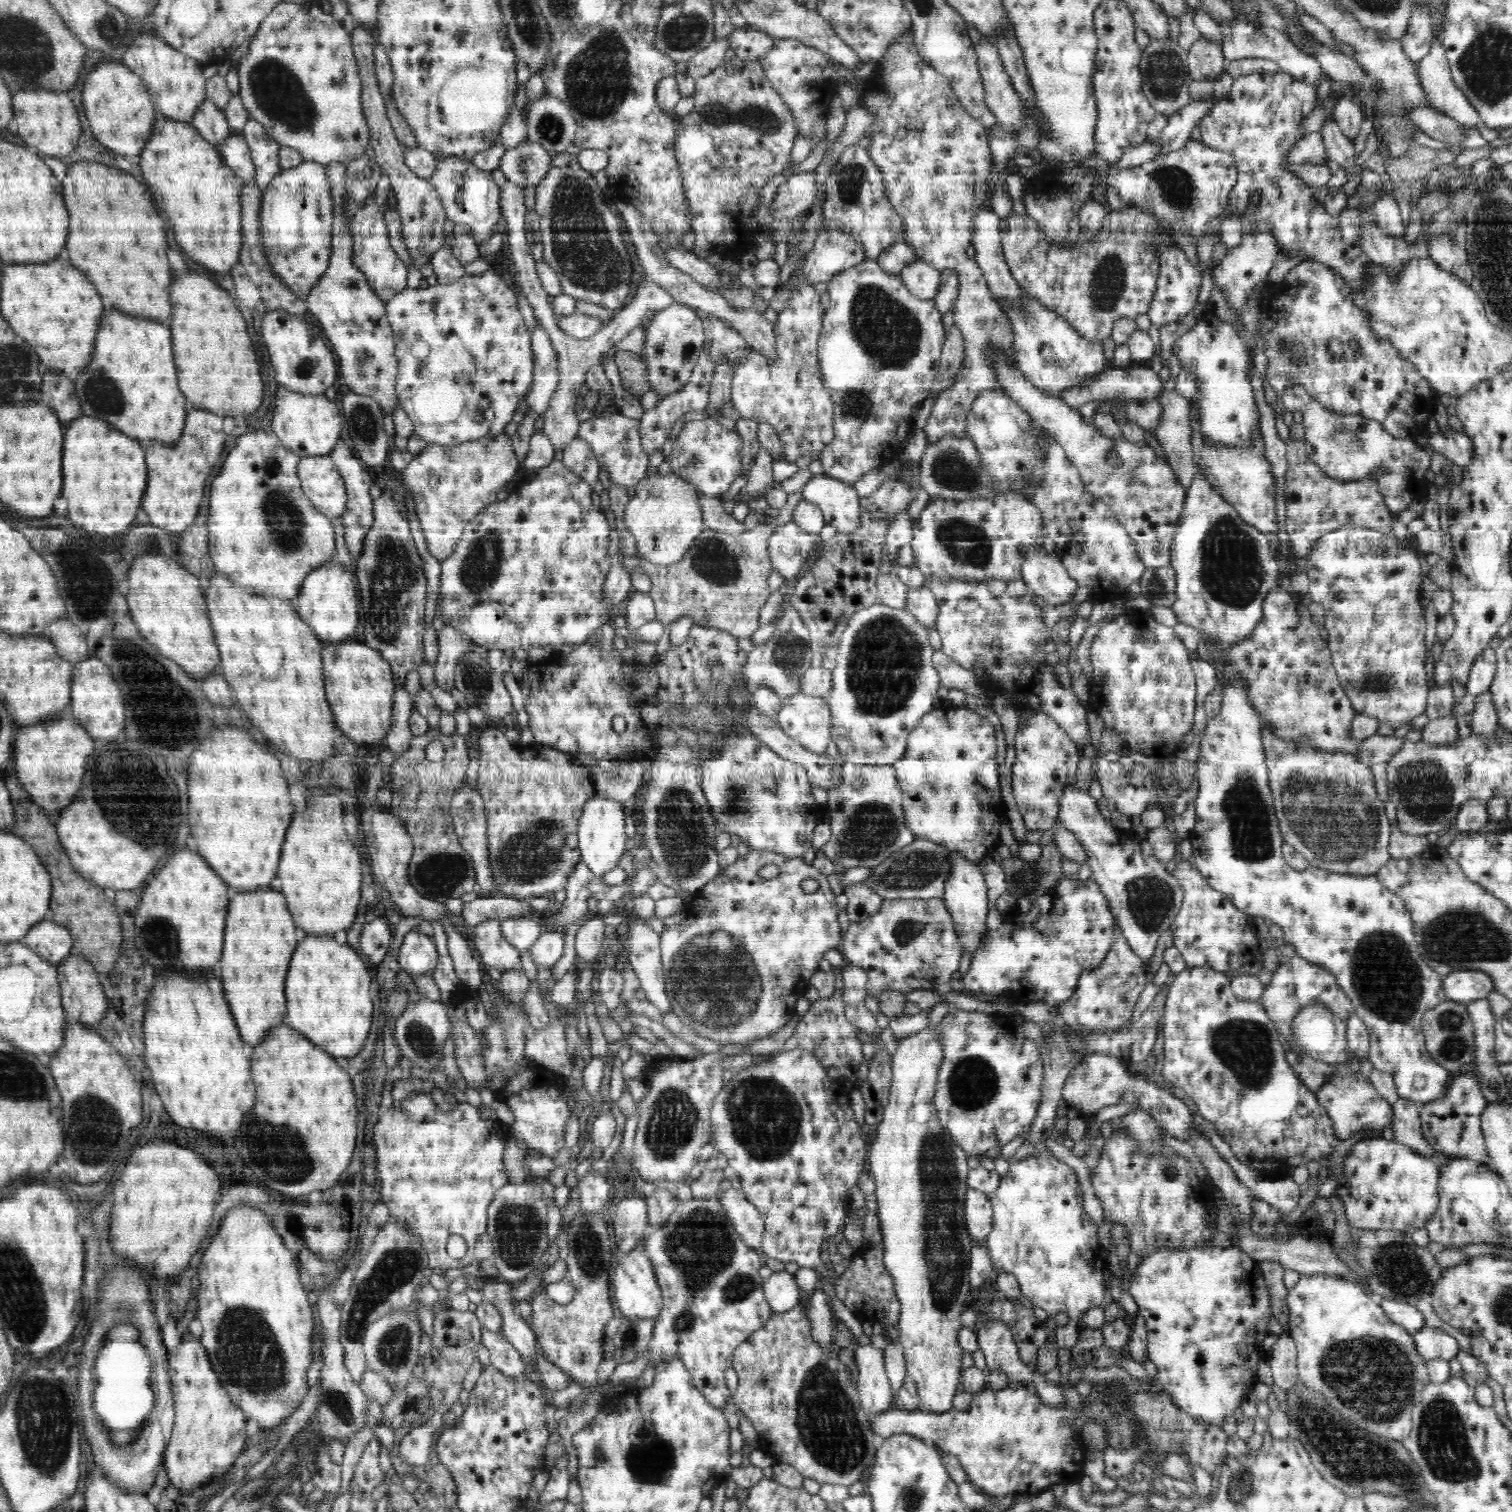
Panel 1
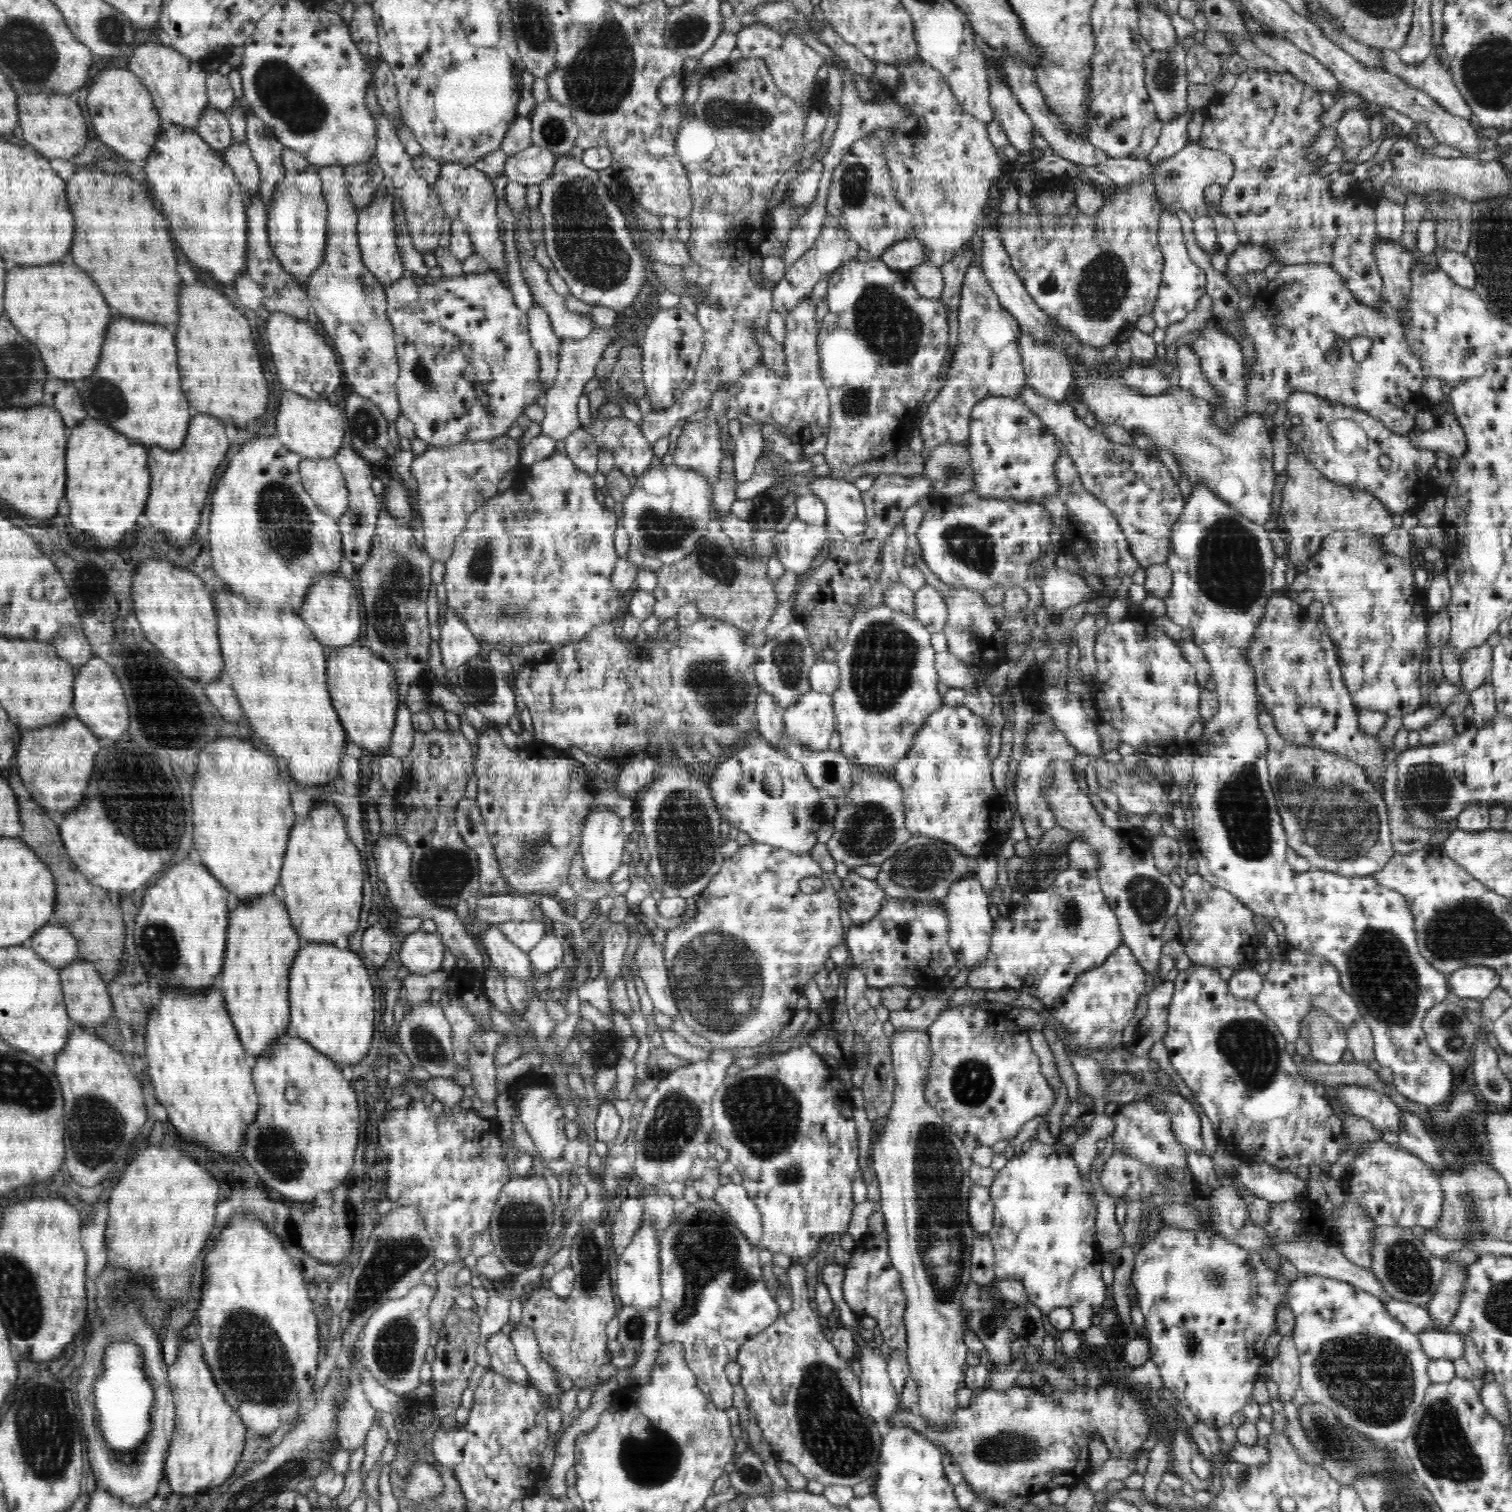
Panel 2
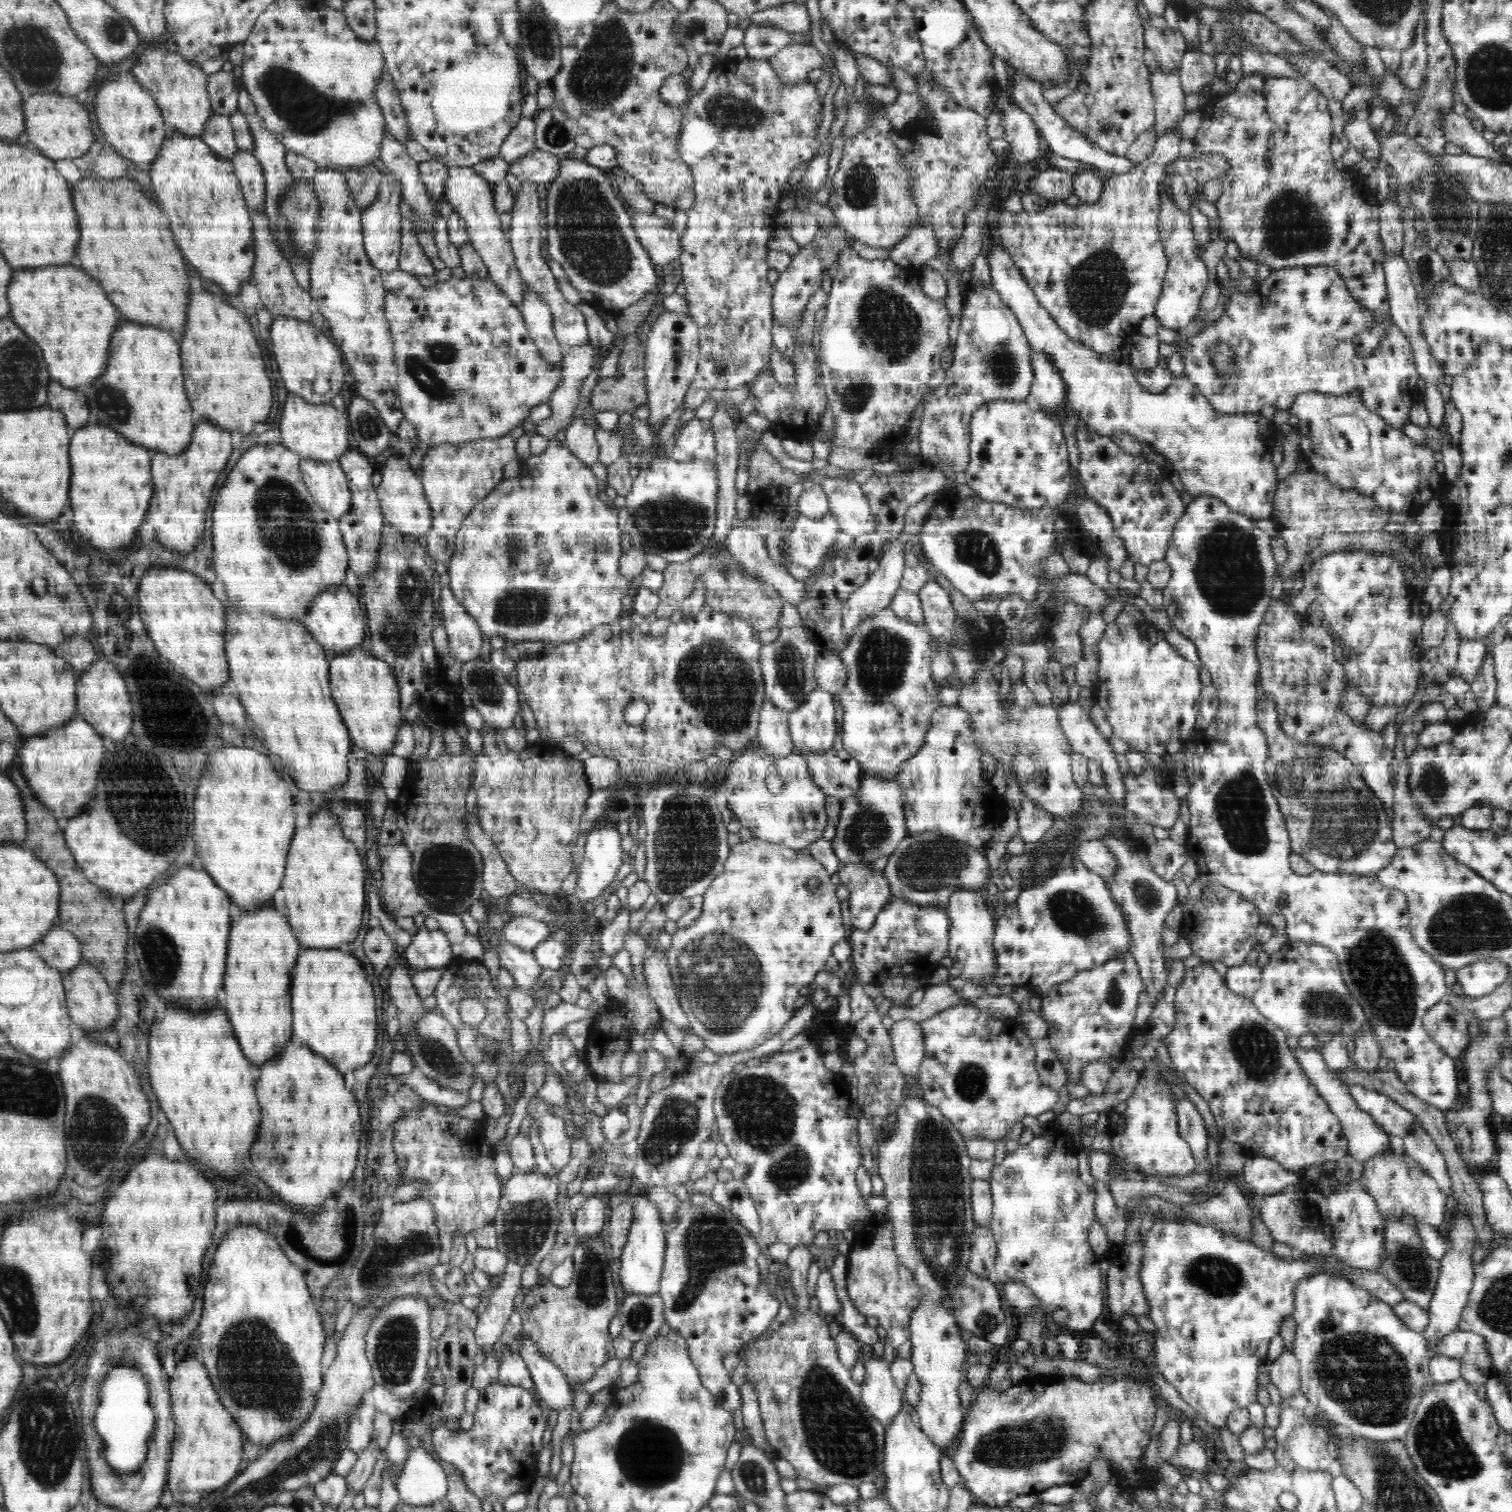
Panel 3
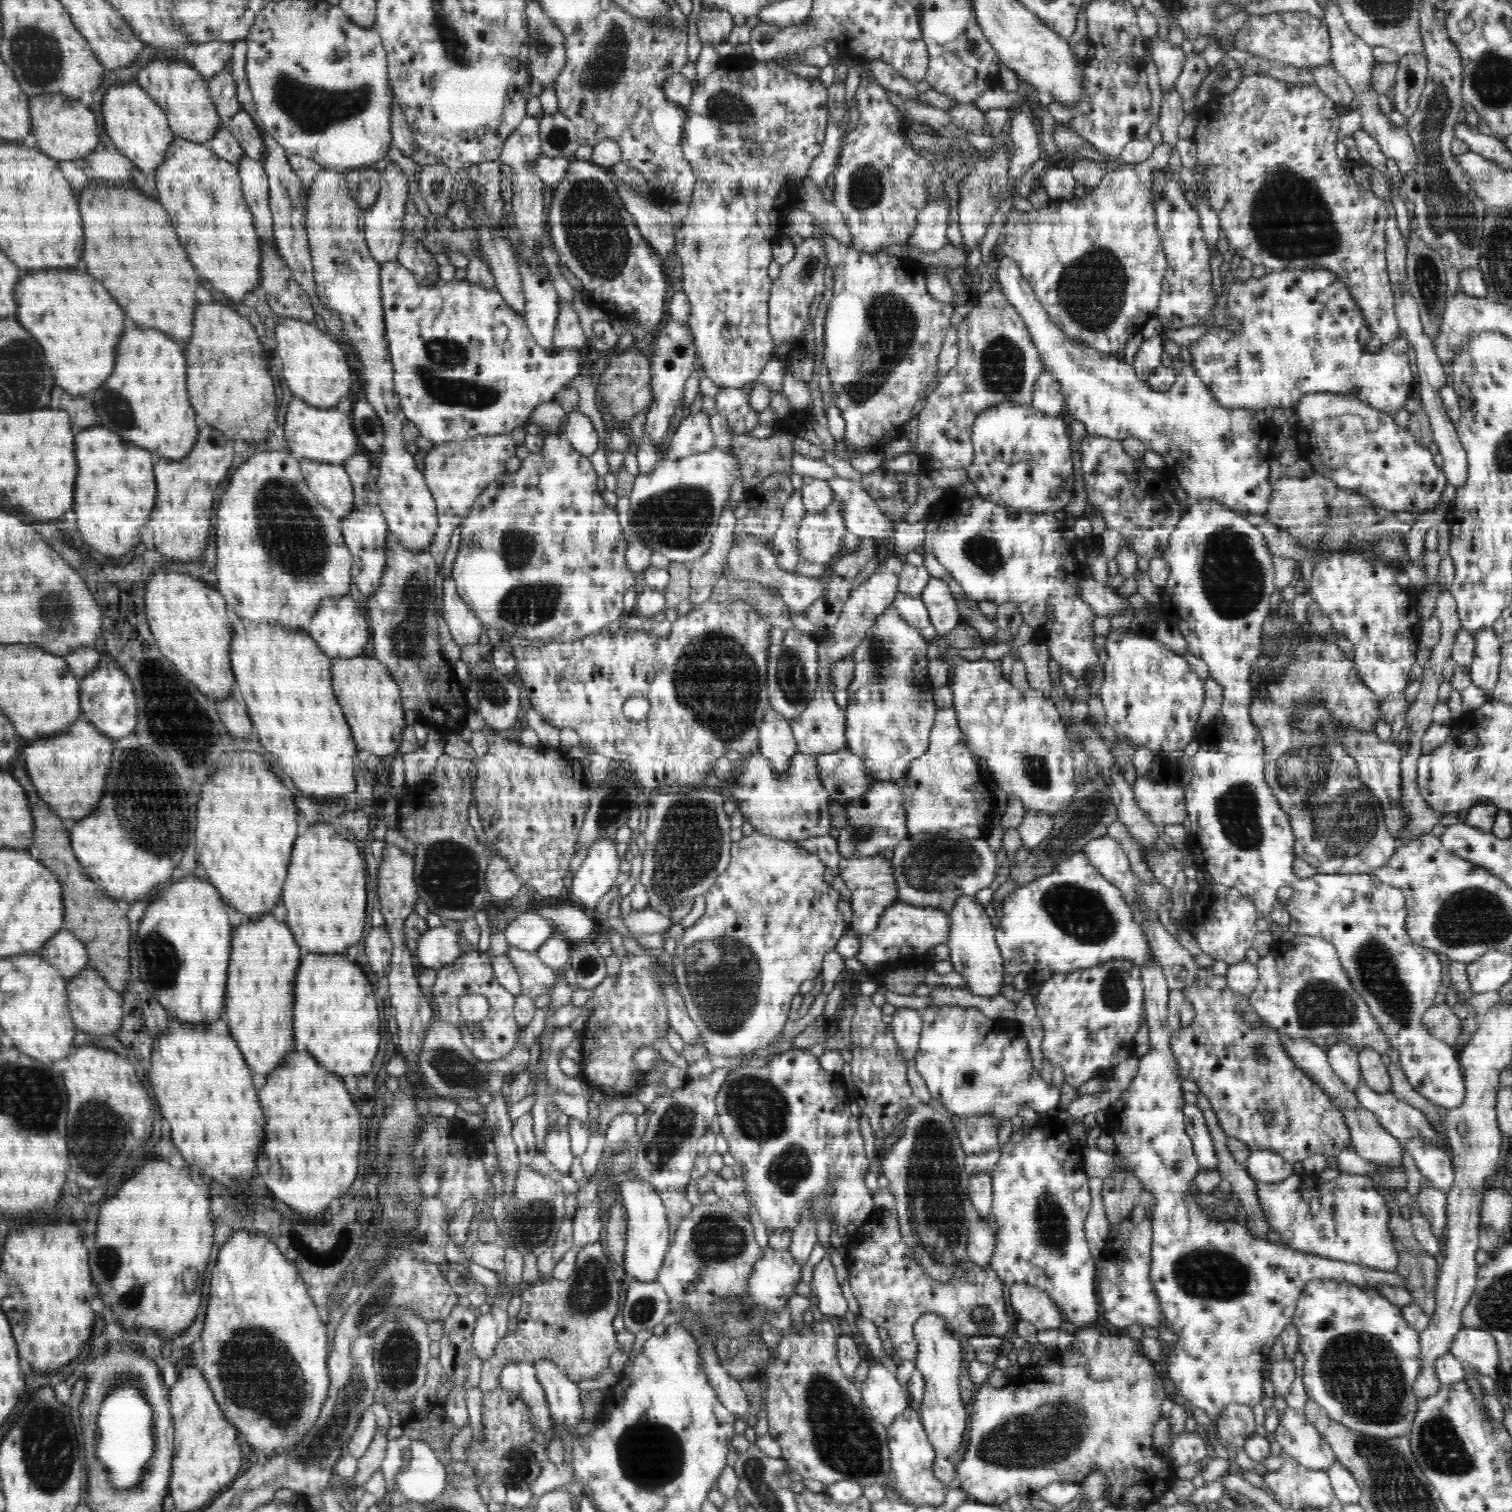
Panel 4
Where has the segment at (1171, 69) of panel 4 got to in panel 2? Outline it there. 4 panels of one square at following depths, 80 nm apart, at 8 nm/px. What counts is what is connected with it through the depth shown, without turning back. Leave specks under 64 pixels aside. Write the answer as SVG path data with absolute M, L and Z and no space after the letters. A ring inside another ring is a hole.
M1143 1L1138 10L1139 35L1142 36L1148 45L1154 50L1172 50L1178 46L1178 38L1174 31L1172 22L1164 9L1156 8L1149 2Z

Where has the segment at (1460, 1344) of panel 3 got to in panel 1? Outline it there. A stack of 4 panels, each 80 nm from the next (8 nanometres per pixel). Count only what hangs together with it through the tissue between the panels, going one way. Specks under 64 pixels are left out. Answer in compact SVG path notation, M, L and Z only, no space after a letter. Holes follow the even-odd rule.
M1424 1325L1419 1331L1411 1333L1417 1353L1427 1361L1456 1357L1460 1348L1452 1336L1441 1329Z

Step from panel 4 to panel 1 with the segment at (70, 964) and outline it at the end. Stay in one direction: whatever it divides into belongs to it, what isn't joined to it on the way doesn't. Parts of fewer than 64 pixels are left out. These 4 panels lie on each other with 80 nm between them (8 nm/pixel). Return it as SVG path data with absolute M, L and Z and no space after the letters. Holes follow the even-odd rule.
M49 917L32 925L20 942L34 950L43 960L56 966L73 954L71 932L65 926L52 922Z

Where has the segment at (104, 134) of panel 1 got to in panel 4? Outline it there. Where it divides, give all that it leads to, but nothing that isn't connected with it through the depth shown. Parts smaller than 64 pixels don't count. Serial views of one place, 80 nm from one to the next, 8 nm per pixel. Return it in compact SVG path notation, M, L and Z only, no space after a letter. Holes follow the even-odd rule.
M139 85L112 86L102 99L102 124L116 148L130 158L144 174L156 174L171 142L175 139L167 120L154 99Z

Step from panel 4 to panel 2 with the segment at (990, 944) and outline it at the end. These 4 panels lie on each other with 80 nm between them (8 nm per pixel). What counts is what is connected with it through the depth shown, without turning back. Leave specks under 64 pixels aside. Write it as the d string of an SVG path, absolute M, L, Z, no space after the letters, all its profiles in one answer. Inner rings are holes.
M968 875L951 884L948 894L941 901L949 918L950 943L949 946L957 957L957 966L969 969L980 966L990 952L990 940L994 921L990 917L988 895L984 891L976 875Z

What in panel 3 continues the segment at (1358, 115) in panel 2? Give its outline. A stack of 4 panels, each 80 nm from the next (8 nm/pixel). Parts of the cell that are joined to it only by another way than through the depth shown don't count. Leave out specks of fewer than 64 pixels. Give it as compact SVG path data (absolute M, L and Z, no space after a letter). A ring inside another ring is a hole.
M1353 113L1345 117L1344 137L1351 147L1363 154L1364 160L1380 160L1380 141L1376 138L1377 134L1371 128L1371 124L1364 120L1348 119L1351 115Z

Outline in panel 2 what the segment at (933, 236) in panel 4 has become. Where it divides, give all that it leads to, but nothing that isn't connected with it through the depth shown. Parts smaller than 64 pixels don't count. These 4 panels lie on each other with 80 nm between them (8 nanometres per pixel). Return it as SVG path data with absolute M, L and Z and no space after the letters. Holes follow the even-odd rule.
M913 233L904 240L889 246L879 257L890 270L908 271L926 263L926 254L921 242Z

